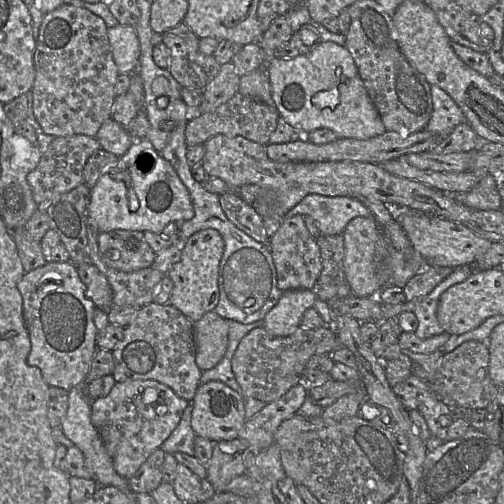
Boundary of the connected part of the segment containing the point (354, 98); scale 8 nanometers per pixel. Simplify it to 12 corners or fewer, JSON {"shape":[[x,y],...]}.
{"shape":[[345,46],[267,64],[294,128],[387,130]]}

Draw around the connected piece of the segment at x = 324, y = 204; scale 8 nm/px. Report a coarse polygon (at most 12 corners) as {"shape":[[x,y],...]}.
{"shape":[[304,197],[284,219],[311,216],[321,235],[343,234],[356,217],[373,218],[349,197]]}

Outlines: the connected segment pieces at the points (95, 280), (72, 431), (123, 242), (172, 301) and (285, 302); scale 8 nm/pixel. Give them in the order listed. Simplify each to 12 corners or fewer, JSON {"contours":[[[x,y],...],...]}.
{"contours":[[[91,263],[76,266],[86,297],[108,310],[113,292],[106,277]],[[83,385],[68,393],[61,430],[99,486],[130,489],[91,420]],[[139,231],[101,232],[102,262],[117,271],[151,267]],[[187,239],[168,303],[193,323],[218,303],[224,241]],[[312,290],[283,292],[264,317],[265,330],[291,335],[314,306]]]}

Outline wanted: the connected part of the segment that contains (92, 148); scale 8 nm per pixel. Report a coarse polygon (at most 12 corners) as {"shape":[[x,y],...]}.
{"shape":[[55,137],[27,181],[38,209],[83,184],[100,145]]}

